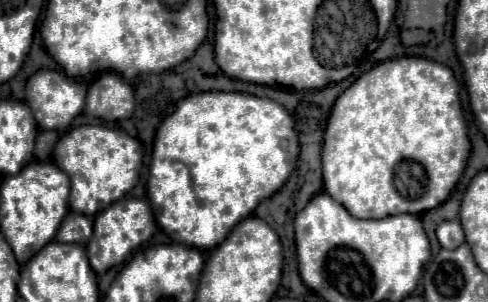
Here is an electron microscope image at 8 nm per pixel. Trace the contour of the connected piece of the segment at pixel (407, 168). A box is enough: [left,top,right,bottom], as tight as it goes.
[322,57,470,219]

